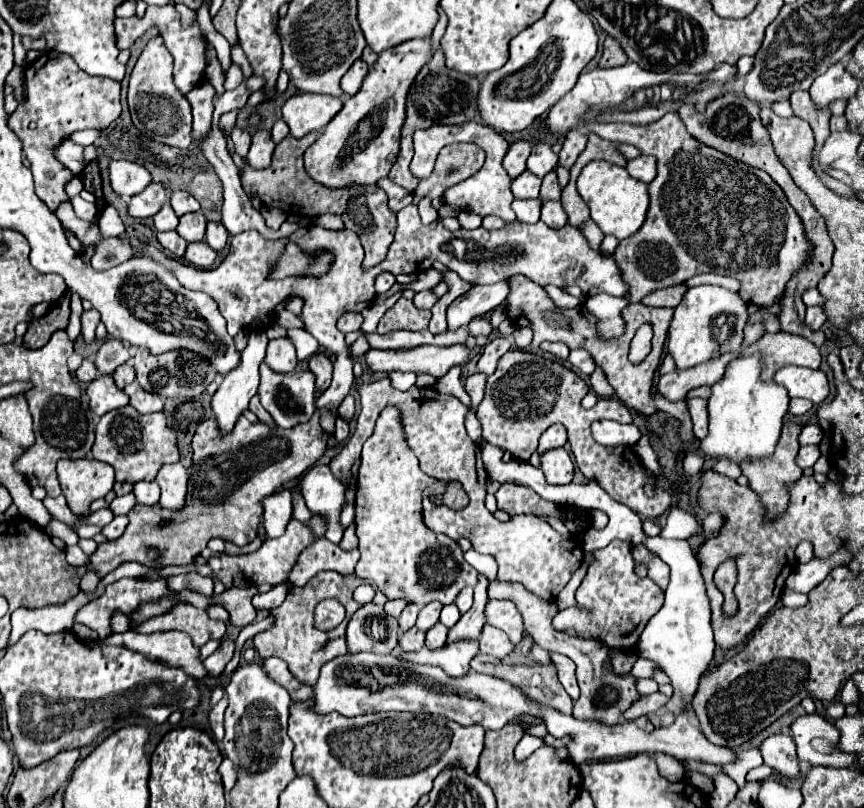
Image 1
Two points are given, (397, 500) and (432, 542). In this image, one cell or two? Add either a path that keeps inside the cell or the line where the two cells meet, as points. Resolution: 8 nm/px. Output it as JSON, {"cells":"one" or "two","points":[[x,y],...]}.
{"cells":"one","points":[[420,532]]}

